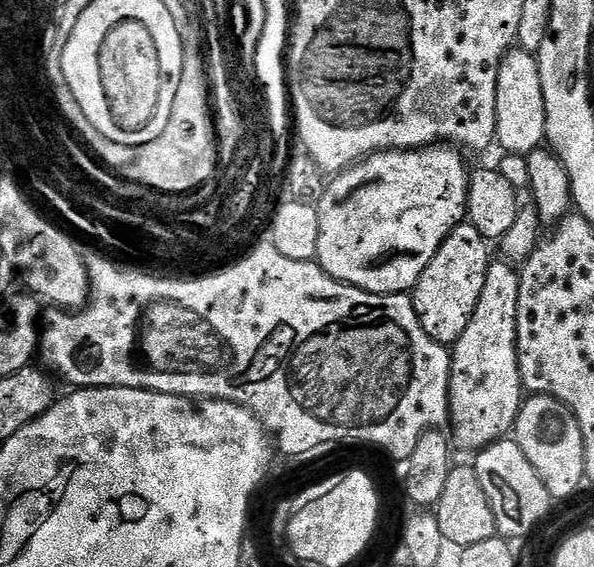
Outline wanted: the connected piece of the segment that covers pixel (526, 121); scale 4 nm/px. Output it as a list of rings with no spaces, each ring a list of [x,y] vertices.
[[[521,48],[509,50],[504,56],[504,60],[500,64],[500,76],[496,76],[496,142],[501,149],[508,154],[525,154],[528,155],[532,151],[539,149],[546,142],[546,113],[544,112],[544,87],[540,85],[540,64],[537,57],[531,51]]]

